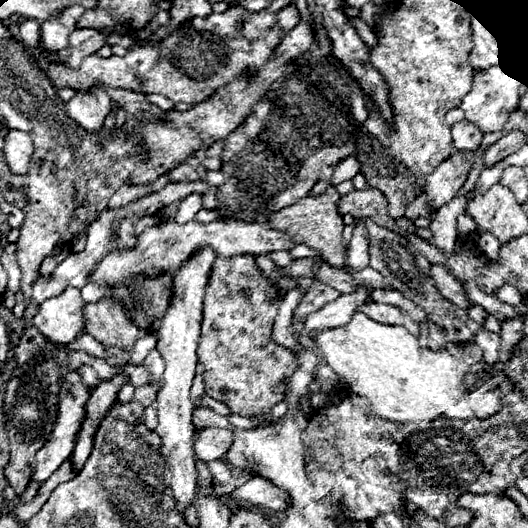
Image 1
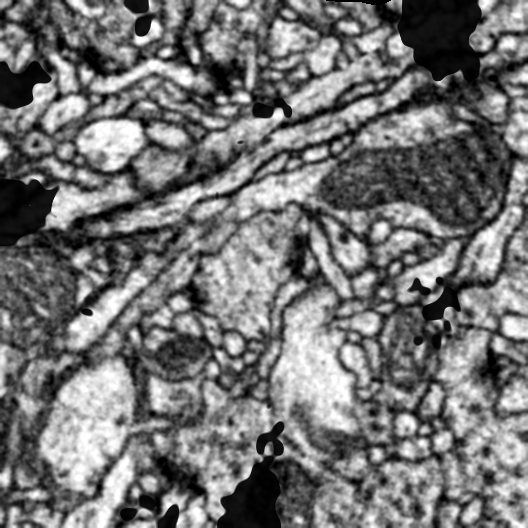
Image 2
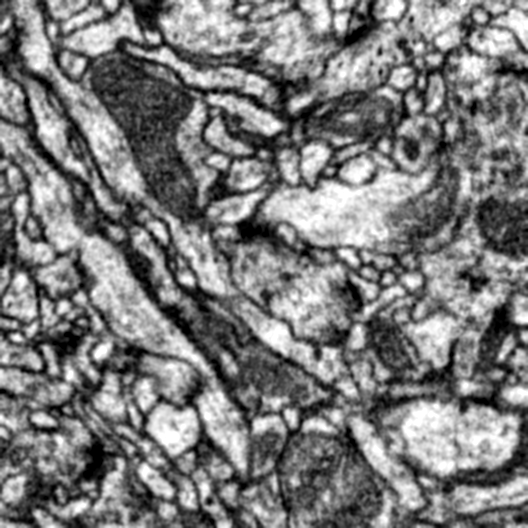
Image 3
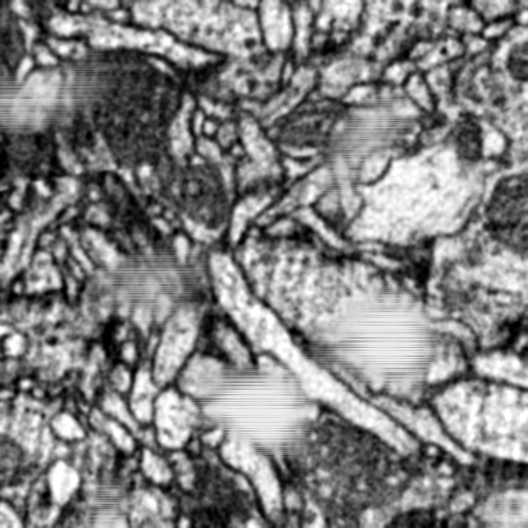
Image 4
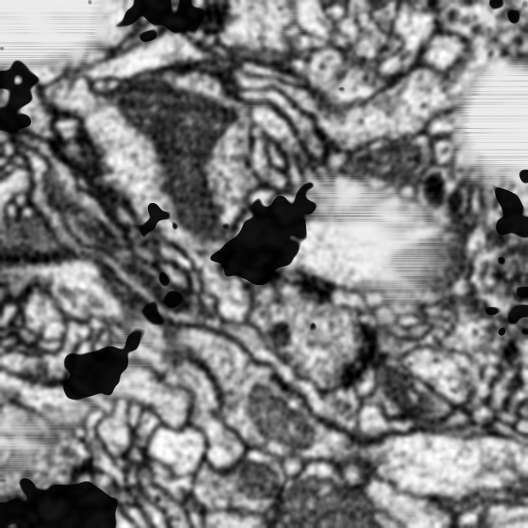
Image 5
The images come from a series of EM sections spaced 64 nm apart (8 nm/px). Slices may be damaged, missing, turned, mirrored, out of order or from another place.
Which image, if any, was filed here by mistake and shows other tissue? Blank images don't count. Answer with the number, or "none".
none

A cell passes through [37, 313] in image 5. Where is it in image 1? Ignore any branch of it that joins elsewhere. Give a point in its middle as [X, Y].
[89, 111]

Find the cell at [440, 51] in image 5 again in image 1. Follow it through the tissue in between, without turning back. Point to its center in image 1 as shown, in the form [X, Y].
[497, 211]

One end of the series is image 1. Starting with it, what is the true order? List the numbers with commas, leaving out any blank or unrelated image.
1, 4, 2, 3, 5

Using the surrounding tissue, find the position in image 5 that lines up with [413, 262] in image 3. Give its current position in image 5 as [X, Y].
[428, 307]

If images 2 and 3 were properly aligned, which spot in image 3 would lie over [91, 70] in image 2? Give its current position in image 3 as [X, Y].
[105, 466]

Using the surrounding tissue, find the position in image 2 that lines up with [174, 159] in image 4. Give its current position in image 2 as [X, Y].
[390, 203]

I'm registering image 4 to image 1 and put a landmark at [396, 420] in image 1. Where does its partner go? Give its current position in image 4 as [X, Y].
[468, 223]

